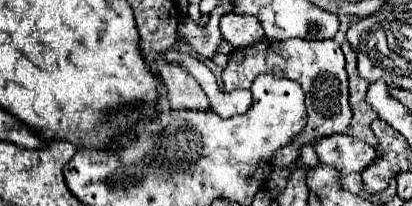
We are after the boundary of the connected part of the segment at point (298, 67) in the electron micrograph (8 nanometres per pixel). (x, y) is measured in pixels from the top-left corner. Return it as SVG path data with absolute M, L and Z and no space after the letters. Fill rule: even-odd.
M264 38L258 44L238 48L230 54L230 62L222 72L224 92L232 92L236 88L252 88L258 74L274 74L296 80L306 94L306 110L308 124L306 128L284 148L276 150L272 156L272 164L290 168L298 160L298 148L302 144L314 144L316 138L330 134L344 134L350 124L350 106L348 106L348 78L344 70L344 54L334 40L270 40Z

